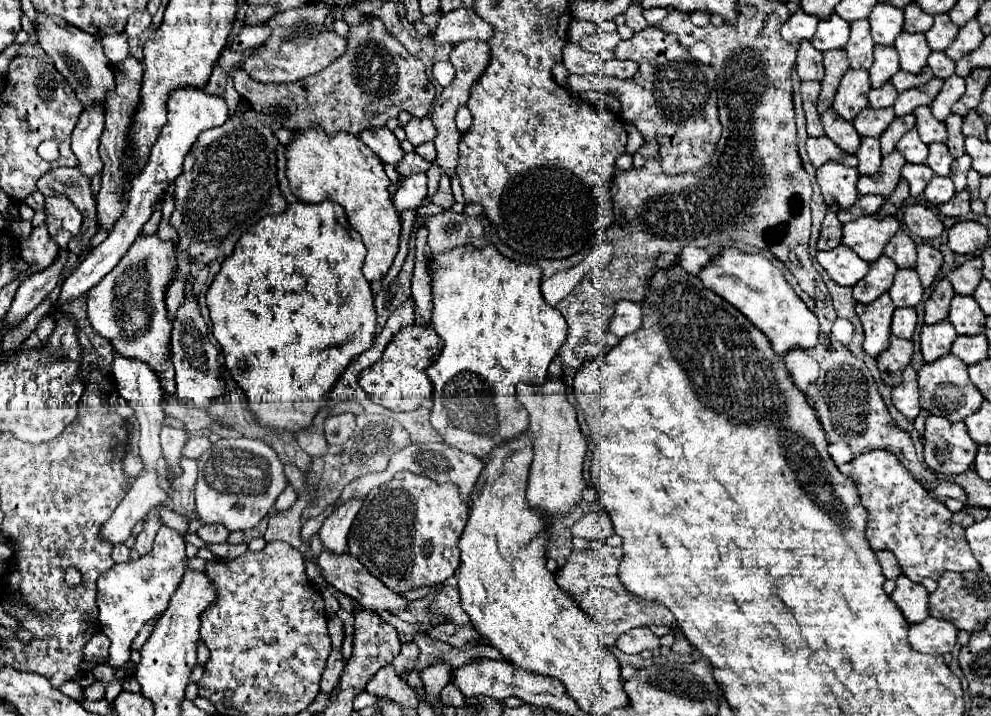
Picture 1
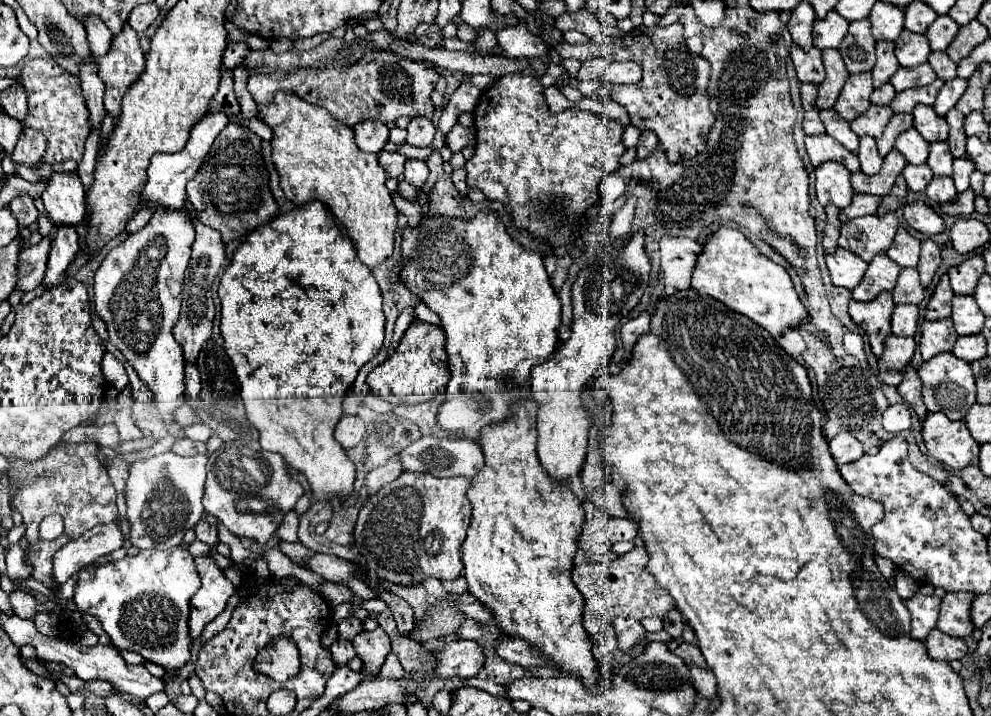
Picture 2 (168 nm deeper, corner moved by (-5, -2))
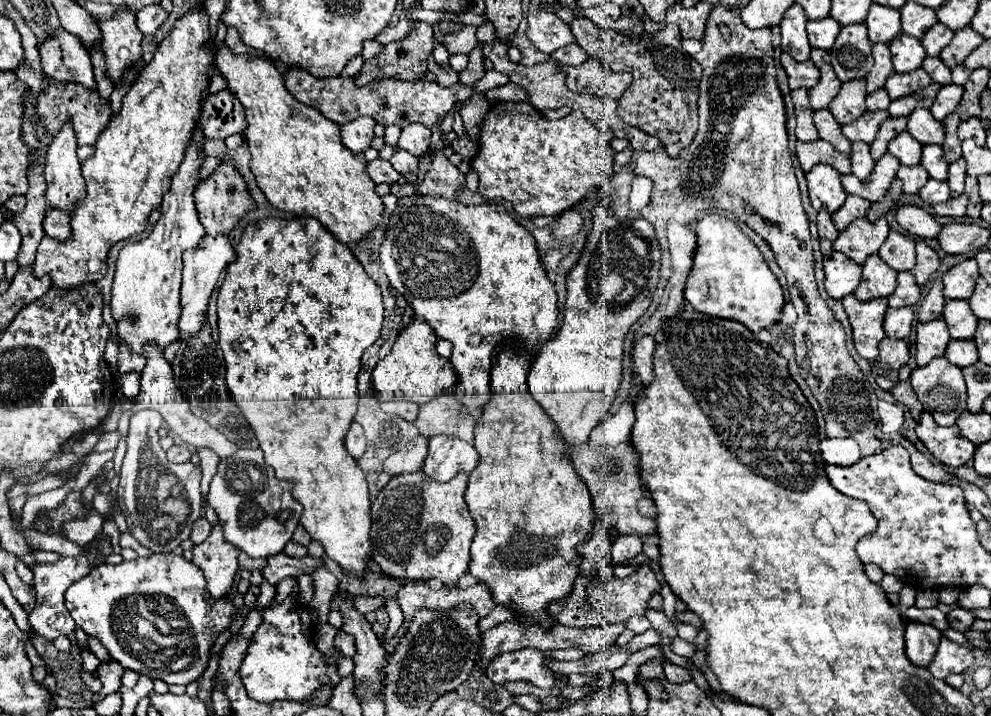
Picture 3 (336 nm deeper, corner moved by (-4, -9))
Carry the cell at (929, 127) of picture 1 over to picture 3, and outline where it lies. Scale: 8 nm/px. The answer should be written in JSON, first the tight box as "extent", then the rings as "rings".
{"extent":[908,109,944,145],"rings":[[[916,109],[908,115],[908,133],[922,145],[944,143],[944,125],[936,121],[928,109]]]}

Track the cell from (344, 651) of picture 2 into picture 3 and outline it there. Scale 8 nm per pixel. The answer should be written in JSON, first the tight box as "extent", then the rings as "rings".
{"extent":[334,629,356,657],"rings":[[[342,629],[336,633],[336,639],[334,639],[334,649],[342,655],[342,657],[354,657],[356,653],[356,647],[354,647],[354,641],[348,633],[344,633]]]}

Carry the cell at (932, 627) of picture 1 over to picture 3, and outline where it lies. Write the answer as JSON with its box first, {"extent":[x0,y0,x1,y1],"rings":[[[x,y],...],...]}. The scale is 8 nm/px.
{"extent":[928,637,972,679],"rings":[[[946,637],[940,639],[938,651],[932,659],[932,663],[928,665],[928,671],[936,677],[936,679],[946,679],[952,673],[964,673],[968,667],[972,667],[972,651],[968,647],[962,647]]]}

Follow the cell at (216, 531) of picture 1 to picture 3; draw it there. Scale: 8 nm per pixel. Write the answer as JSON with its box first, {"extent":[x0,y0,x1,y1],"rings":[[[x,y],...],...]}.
{"extent":[190,517,212,545],"rings":[[[200,517],[198,521],[196,521],[196,525],[192,527],[192,533],[190,533],[190,539],[194,541],[194,545],[198,545],[198,543],[202,543],[208,535],[210,535],[210,531],[212,531],[212,525],[204,519],[204,517]]]}

